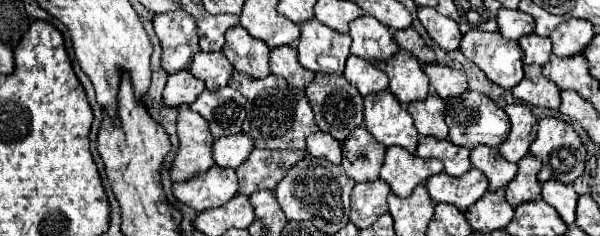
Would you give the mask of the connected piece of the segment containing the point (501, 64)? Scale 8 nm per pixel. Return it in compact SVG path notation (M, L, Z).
M471 29L463 35L461 53L485 71L485 75L505 89L523 79L523 61L517 41L505 39L501 33Z

